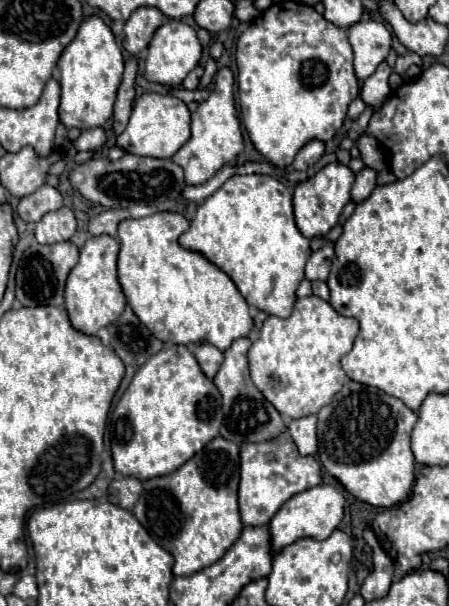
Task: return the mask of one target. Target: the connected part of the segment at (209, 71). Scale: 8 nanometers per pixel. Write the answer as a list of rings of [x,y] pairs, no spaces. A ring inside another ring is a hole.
[[[209,58],[204,67],[204,74],[200,80],[197,90],[205,89],[212,82],[215,74],[217,72],[216,61],[212,58]]]

